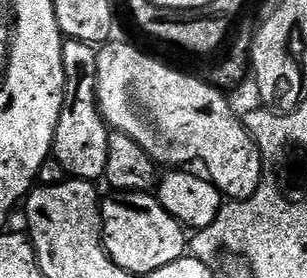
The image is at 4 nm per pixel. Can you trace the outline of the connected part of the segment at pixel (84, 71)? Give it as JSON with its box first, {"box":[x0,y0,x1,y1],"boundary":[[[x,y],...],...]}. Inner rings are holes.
{"box":[53,39,109,180],"boundary":[[[67,39],[61,49],[61,65],[65,69],[65,89],[61,117],[55,126],[53,157],[72,179],[102,180],[105,176],[105,161],[109,159],[109,128],[99,112],[95,99],[95,74],[97,51],[92,44],[76,39]]]}

